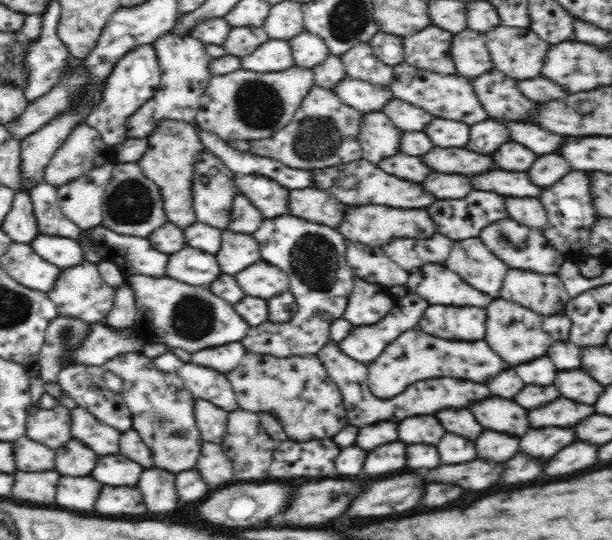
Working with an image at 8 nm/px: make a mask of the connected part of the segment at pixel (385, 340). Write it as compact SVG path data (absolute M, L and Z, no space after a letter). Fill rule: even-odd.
M408 293L402 298L395 299L395 304L390 312L376 324L354 325L349 335L346 335L340 342L339 347L354 360L363 362L365 365L372 364L388 344L392 344L402 332L418 327L418 322L424 316L424 310L428 308L428 302L418 294Z

